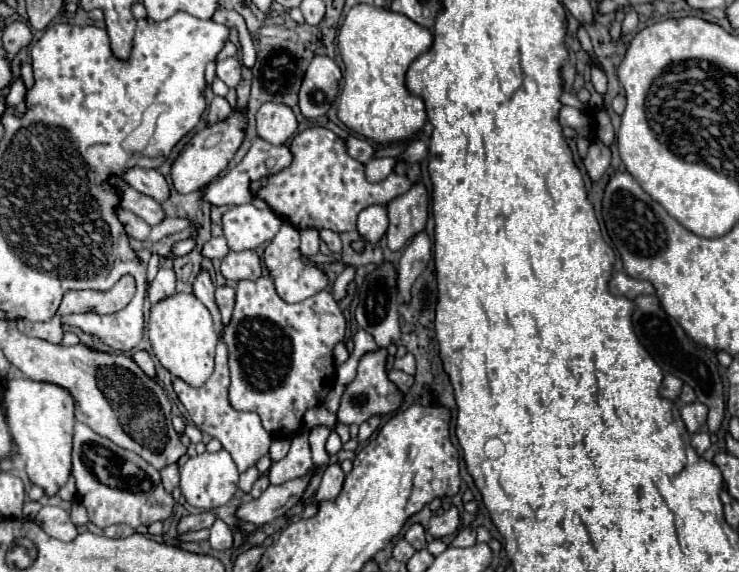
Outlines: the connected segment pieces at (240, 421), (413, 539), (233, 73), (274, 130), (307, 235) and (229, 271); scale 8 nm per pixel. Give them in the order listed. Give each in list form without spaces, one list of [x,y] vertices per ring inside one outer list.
[[[222,341],[216,345],[214,373],[210,375],[210,379],[202,387],[190,387],[188,383],[184,383],[178,377],[172,381],[172,385],[174,385],[174,391],[176,391],[178,399],[180,399],[180,403],[186,407],[190,419],[194,421],[194,425],[200,431],[216,437],[222,443],[222,447],[232,455],[232,459],[238,465],[240,471],[246,471],[248,467],[252,467],[262,455],[268,455],[272,435],[262,427],[260,417],[256,413],[240,413],[228,401],[228,385],[230,385],[228,349],[226,349],[226,345]]]
[[[414,523],[408,531],[406,531],[406,537],[404,537],[416,551],[424,549],[426,547],[426,539],[424,539],[424,529],[420,523]]]
[[[236,57],[218,61],[218,77],[228,85],[228,87],[236,87],[242,79],[242,65]]]
[[[264,103],[256,113],[258,135],[272,145],[284,145],[296,133],[294,111],[284,103]]]
[[[302,229],[302,231],[300,231],[300,237],[302,237],[300,253],[302,253],[304,257],[316,255],[316,253],[318,253],[318,247],[320,247],[318,231],[316,231],[316,229]]]
[[[230,251],[222,259],[222,275],[226,279],[258,279],[262,275],[262,259],[256,251]]]

